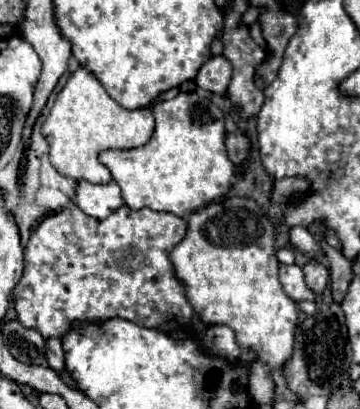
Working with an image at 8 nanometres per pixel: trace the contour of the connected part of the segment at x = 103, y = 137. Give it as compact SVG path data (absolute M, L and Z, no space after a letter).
M85 68L73 72L65 88L57 94L55 106L43 122L43 136L51 146L49 160L55 170L75 182L87 180L93 184L111 182L111 172L99 162L103 150L129 150L149 142L155 128L153 112L149 108L125 110L99 84L99 80Z

